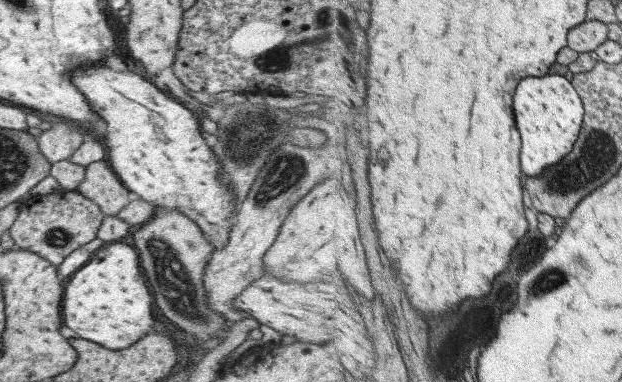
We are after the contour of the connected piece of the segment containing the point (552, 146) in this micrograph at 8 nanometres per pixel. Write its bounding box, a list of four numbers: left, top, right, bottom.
[515,74,586,178]

